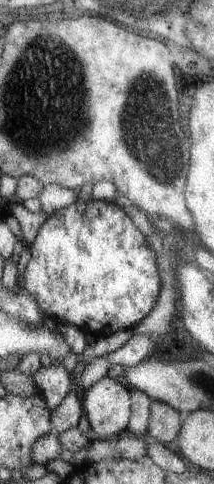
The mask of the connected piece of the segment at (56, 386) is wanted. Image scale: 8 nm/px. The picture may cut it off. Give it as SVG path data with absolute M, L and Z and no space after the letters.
M60 359L52 360L47 367L38 368L31 377L37 395L50 410L54 409L69 392L70 373Z

